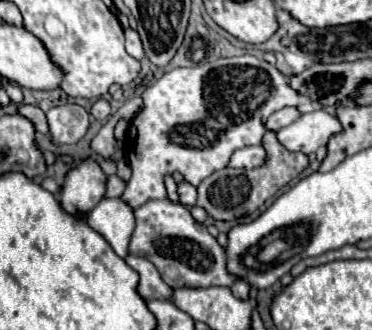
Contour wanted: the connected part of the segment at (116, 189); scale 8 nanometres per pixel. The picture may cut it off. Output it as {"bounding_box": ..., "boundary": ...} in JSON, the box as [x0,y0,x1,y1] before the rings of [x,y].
{"bounding_box":[107,175,127,197],"boundary":[[[111,175],[109,179],[107,179],[107,197],[121,197],[123,195],[123,191],[125,191],[125,185],[127,185],[127,181],[123,181],[121,177],[117,177],[117,175]]]}

